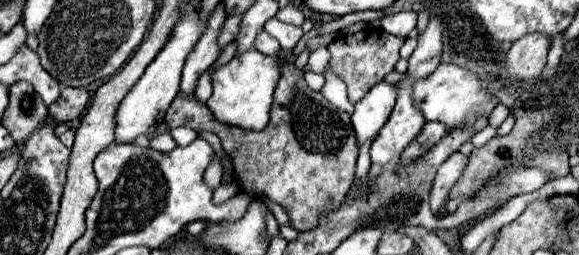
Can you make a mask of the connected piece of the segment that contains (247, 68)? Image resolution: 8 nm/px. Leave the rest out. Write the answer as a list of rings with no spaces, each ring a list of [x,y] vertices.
[[[250,50],[244,52],[242,56],[234,56],[228,64],[214,70],[212,74],[214,92],[206,102],[206,106],[212,110],[214,118],[222,124],[260,132],[268,124],[272,94],[282,76],[280,70],[282,70],[282,62],[278,58],[264,56],[258,50]]]

